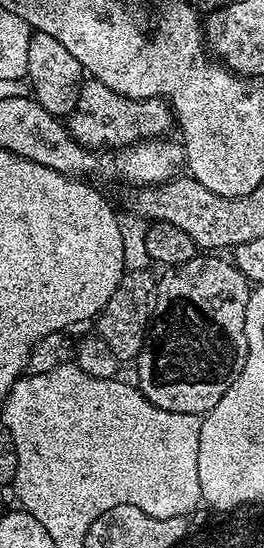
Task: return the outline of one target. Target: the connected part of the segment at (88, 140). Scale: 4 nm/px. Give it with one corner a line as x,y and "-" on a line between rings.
91,78
80,87
75,111
69,117
69,131
75,141
92,150
129,148
141,140
157,140
173,128
173,113
166,99
130,100
109,90
100,80

